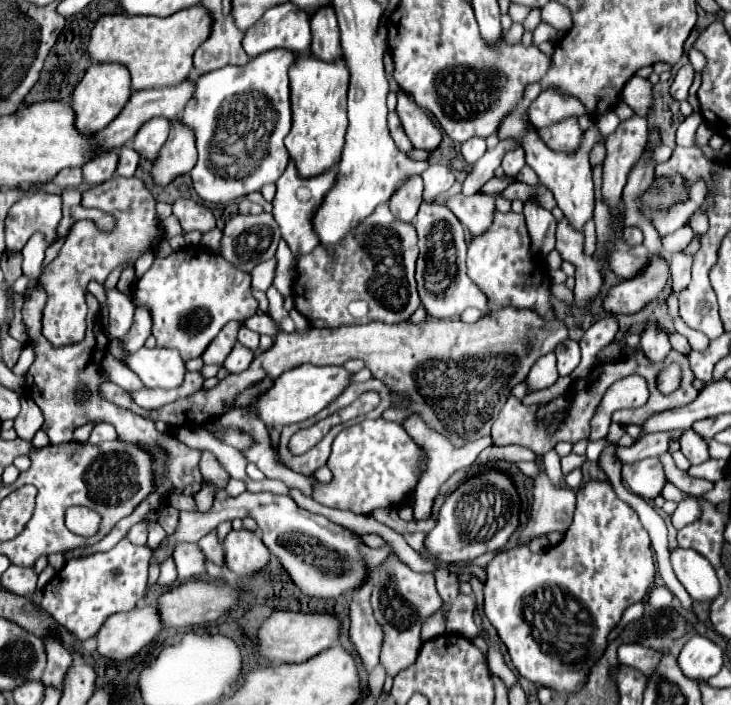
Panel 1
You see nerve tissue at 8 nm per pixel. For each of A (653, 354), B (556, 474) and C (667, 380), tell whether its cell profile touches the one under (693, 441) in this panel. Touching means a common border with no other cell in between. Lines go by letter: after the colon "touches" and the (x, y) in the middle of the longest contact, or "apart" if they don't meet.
A: apart
B: apart
C: apart

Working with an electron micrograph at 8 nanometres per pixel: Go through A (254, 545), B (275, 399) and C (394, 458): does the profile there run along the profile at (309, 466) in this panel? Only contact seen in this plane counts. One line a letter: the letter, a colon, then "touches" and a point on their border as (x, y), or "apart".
A: apart
B: touches (298, 423)
C: touches (337, 434)

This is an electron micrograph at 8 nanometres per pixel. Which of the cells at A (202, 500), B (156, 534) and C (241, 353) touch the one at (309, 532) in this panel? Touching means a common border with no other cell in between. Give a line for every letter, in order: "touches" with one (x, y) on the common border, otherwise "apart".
A: touches (211, 504)
B: touches (159, 542)
C: apart

